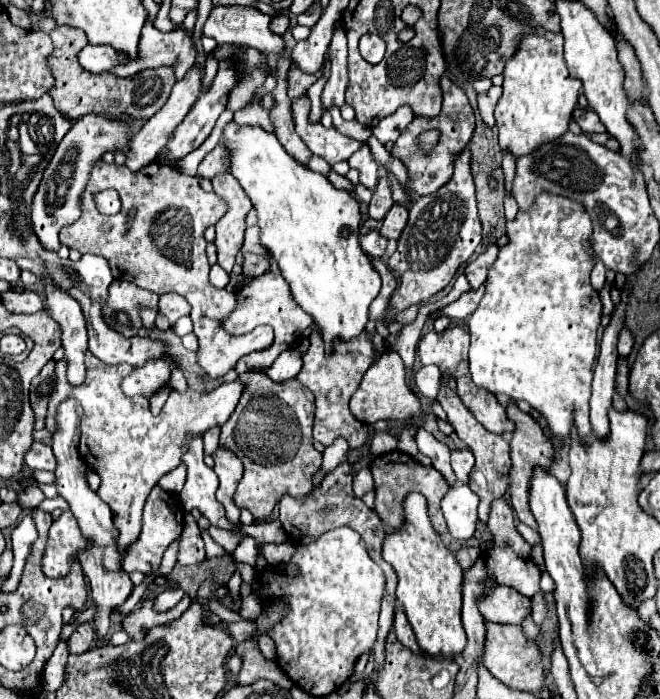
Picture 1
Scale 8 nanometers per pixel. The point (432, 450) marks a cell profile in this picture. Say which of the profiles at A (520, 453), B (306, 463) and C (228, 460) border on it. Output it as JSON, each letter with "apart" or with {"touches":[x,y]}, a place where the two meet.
{"A":"apart","B":"apart","C":"apart"}

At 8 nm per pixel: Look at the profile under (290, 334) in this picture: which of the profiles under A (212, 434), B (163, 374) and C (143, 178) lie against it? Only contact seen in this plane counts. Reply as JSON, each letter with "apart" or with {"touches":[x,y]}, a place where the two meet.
{"A":"apart","B":"apart","C":{"touches":[247,332]}}

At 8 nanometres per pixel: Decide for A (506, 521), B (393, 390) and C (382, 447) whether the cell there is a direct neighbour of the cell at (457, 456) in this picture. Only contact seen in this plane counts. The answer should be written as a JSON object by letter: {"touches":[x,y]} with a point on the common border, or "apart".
{"A":"apart","B":"apart","C":"apart"}

